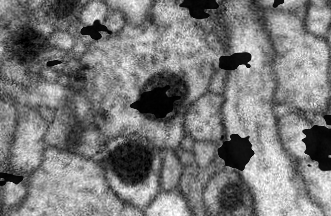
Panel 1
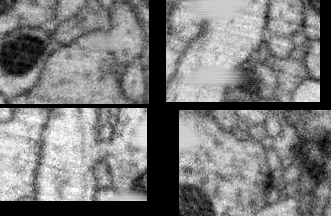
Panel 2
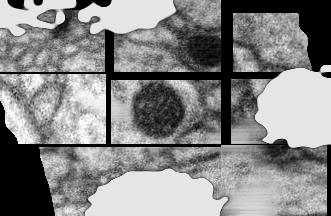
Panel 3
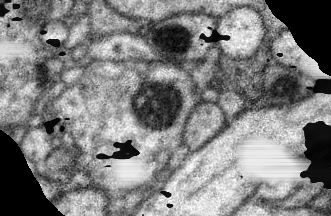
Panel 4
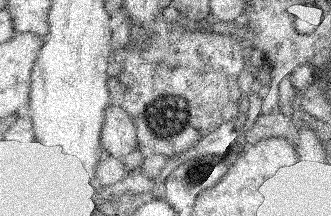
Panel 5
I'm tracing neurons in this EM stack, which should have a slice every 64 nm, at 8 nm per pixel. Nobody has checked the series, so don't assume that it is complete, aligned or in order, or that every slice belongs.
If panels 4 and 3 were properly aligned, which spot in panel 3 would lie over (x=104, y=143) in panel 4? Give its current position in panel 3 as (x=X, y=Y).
(x=88, y=113)

